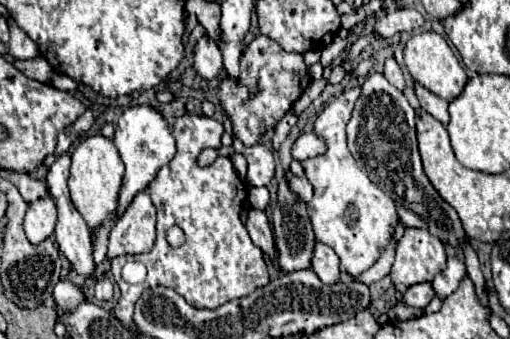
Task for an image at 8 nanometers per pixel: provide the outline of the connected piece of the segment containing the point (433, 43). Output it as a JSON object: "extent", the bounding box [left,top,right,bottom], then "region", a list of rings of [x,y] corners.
{"extent":[404,32,468,100],"region":[[[420,32],[410,36],[404,48],[404,62],[410,76],[416,82],[420,82],[422,86],[426,86],[430,92],[438,94],[444,100],[454,100],[456,96],[460,96],[460,92],[464,90],[464,84],[468,82],[468,76],[462,70],[460,62],[456,60],[454,52],[450,50],[448,42],[436,32]]]}

